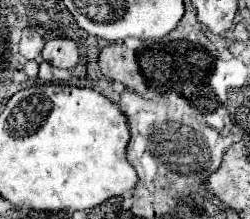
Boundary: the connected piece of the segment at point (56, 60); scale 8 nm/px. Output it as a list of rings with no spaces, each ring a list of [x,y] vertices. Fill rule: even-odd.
[[[50,39],[42,49],[42,59],[58,69],[74,69],[78,63],[78,49],[72,39]]]

